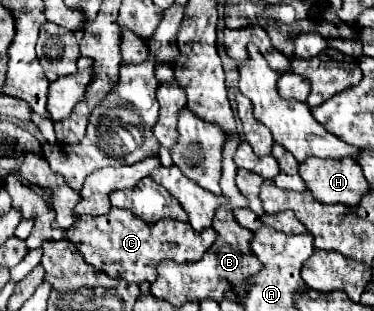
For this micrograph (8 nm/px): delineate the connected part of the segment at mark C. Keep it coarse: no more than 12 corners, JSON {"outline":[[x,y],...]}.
{"outline":[[126,209],[66,231],[110,277],[152,283],[156,263],[202,259],[212,227],[142,223]]}

